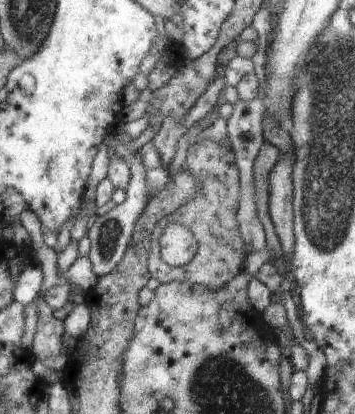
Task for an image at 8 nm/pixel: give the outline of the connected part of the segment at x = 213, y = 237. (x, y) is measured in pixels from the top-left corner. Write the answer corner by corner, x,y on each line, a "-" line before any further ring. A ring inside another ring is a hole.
205,139
191,144
187,150
185,167
191,177
199,181
201,189
177,211
163,217
154,225
147,268
150,277
157,279
160,284
189,281
207,287
209,291
217,291
245,269
246,258
250,252
247,234
235,219
239,205
240,174
231,142
228,140
217,143
-
169,223
179,223
189,229
198,243
195,257
183,267
167,265
160,256
160,237

